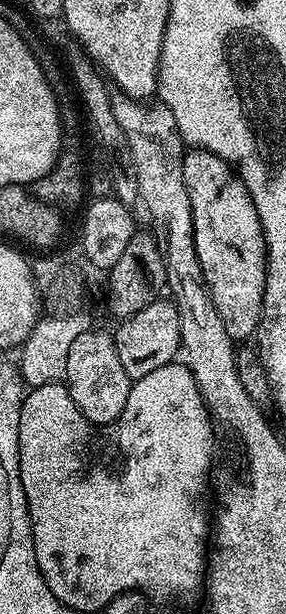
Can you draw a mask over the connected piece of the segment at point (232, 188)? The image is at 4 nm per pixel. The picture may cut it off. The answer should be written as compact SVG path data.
M188 149L183 156L183 173L193 208L197 260L201 260L213 304L217 304L232 340L250 339L247 337L258 331L263 315L267 279L267 245L253 196L230 164L208 150Z

